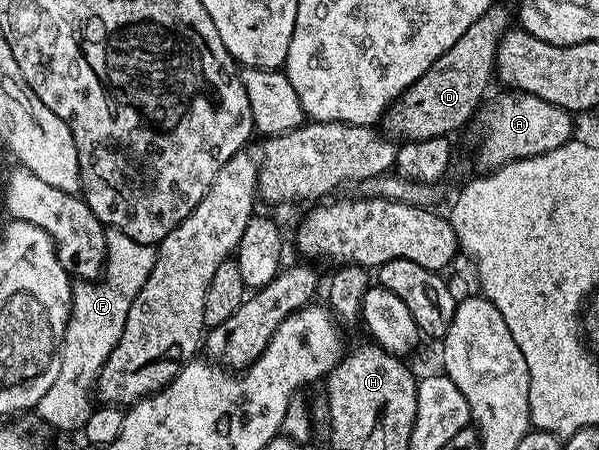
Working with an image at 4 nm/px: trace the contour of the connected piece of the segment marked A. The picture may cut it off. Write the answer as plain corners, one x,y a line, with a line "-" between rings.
517,91
509,96
513,97
490,100
480,110
481,146
477,149
477,161
482,165
482,170
492,171
512,161
543,155
574,140
575,117
569,110
555,107
555,103
547,103
547,99
539,99
530,93

